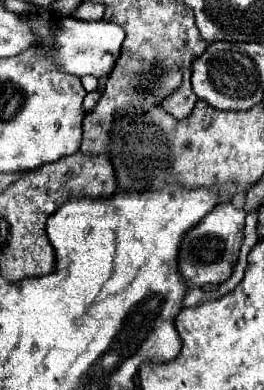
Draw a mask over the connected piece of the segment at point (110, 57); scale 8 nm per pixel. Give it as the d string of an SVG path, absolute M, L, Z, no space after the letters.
M64 18L60 22L60 28L56 32L56 62L60 70L76 76L108 76L122 52L122 42L124 42L124 30L108 20L76 20L76 18Z

